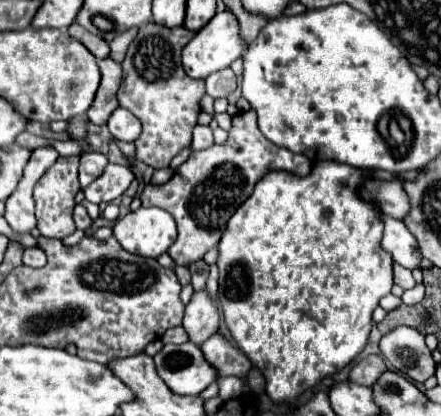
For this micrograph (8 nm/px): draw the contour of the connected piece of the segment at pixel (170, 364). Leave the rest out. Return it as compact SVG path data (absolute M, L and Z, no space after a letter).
M190 342L164 344L164 348L154 356L154 362L168 388L182 396L200 394L214 380L218 380L214 368L206 364L200 346Z

